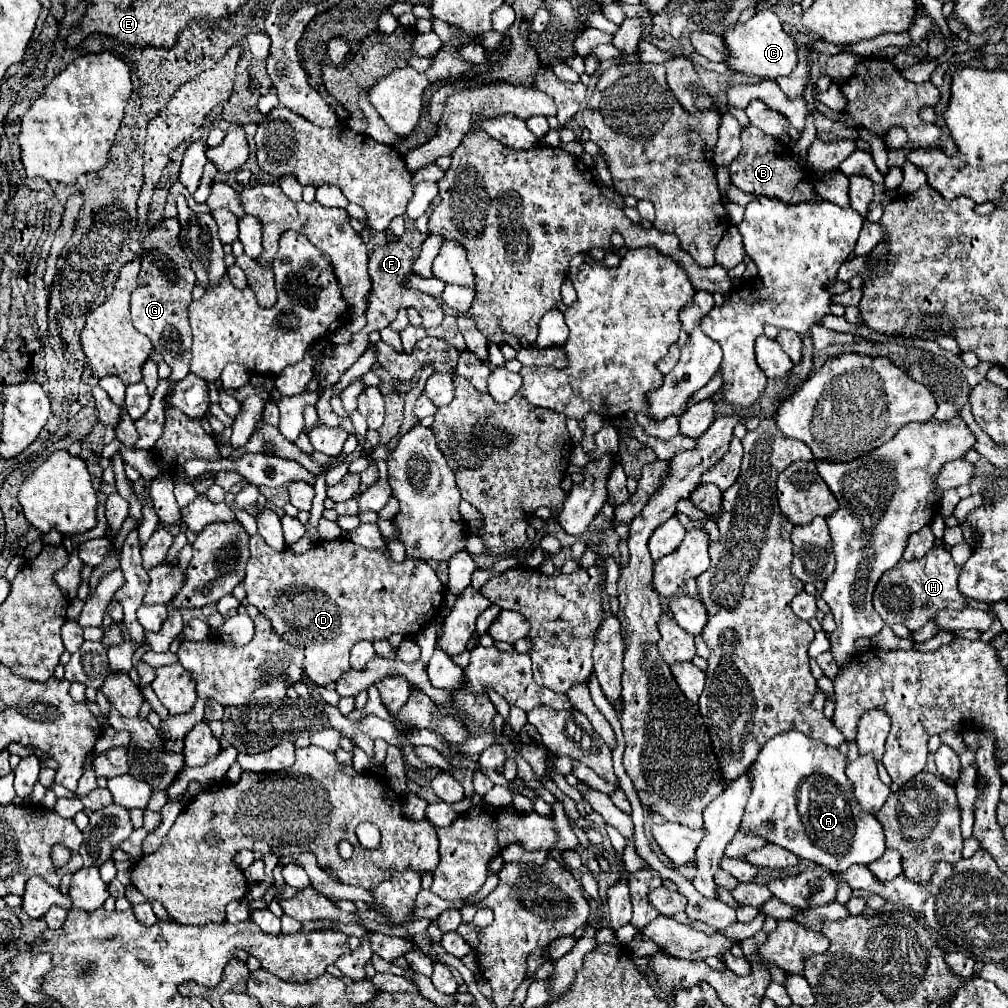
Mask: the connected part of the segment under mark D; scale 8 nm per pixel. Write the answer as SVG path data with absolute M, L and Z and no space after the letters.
M252 534L250 536L250 560L246 564L246 578L244 578L244 586L246 586L246 600L248 604L254 604L264 616L268 616L268 620L272 620L272 628L276 628L276 632L280 632L280 636L284 636L284 640L288 640L288 644L292 644L294 648L300 648L304 652L304 674L308 680L312 680L314 684L320 686L320 664L348 664L350 660L350 650L358 640L388 640L390 634L416 634L420 632L428 622L432 622L436 618L436 614L442 608L442 600L444 600L444 588L442 582L438 580L436 572L432 566L428 566L424 560L404 560L404 562L394 562L390 558L390 554L386 550L368 550L362 546L352 544L348 538L338 538L332 542L324 542L316 544L314 548L310 548L304 554L294 554L290 548L284 548L280 552L276 552L274 548L268 548L268 544L262 540L260 534Z

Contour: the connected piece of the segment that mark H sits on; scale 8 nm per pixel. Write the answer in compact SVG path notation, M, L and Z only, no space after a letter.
M934 546L924 558L912 562L900 560L896 568L890 568L880 578L874 592L874 610L882 616L886 626L904 624L910 630L918 630L928 620L932 620L936 612L940 612L942 608L950 608L950 610L966 608L964 598L958 590L960 572L962 572L960 566L952 560L950 552L942 546Z

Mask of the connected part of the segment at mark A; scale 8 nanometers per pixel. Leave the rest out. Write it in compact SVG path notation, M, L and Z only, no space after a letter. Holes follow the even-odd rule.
M796 730L774 736L764 744L758 760L752 764L754 780L742 828L756 830L768 842L826 866L832 872L846 872L854 864L876 862L886 852L884 828L876 816L856 804L852 782L844 768L846 758L836 748ZM798 806L802 806L802 816L806 816L806 828Z

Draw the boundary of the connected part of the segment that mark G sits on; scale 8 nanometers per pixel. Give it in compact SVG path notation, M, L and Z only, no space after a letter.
M164 218L148 232L140 252L140 286L130 300L134 328L152 340L154 350L160 352L164 362L172 368L170 380L174 382L182 380L190 372L192 332L188 324L188 304L192 302L192 288L196 284L188 258L180 248L178 232L180 222L176 218Z

